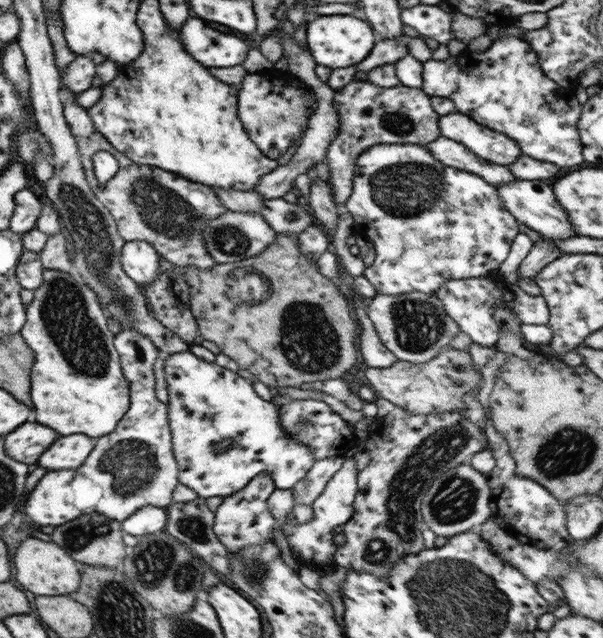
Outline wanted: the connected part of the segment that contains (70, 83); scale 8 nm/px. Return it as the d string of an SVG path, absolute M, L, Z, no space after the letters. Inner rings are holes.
M75 54L75 58L60 72L62 87L66 86L74 94L80 94L94 85L97 65L86 54Z

